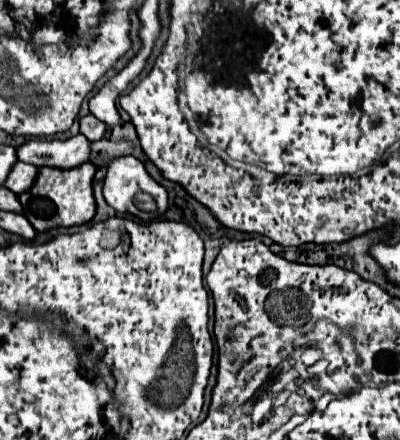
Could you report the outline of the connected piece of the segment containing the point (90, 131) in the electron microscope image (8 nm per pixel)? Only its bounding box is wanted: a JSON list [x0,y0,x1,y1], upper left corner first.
[80,114,106,142]

